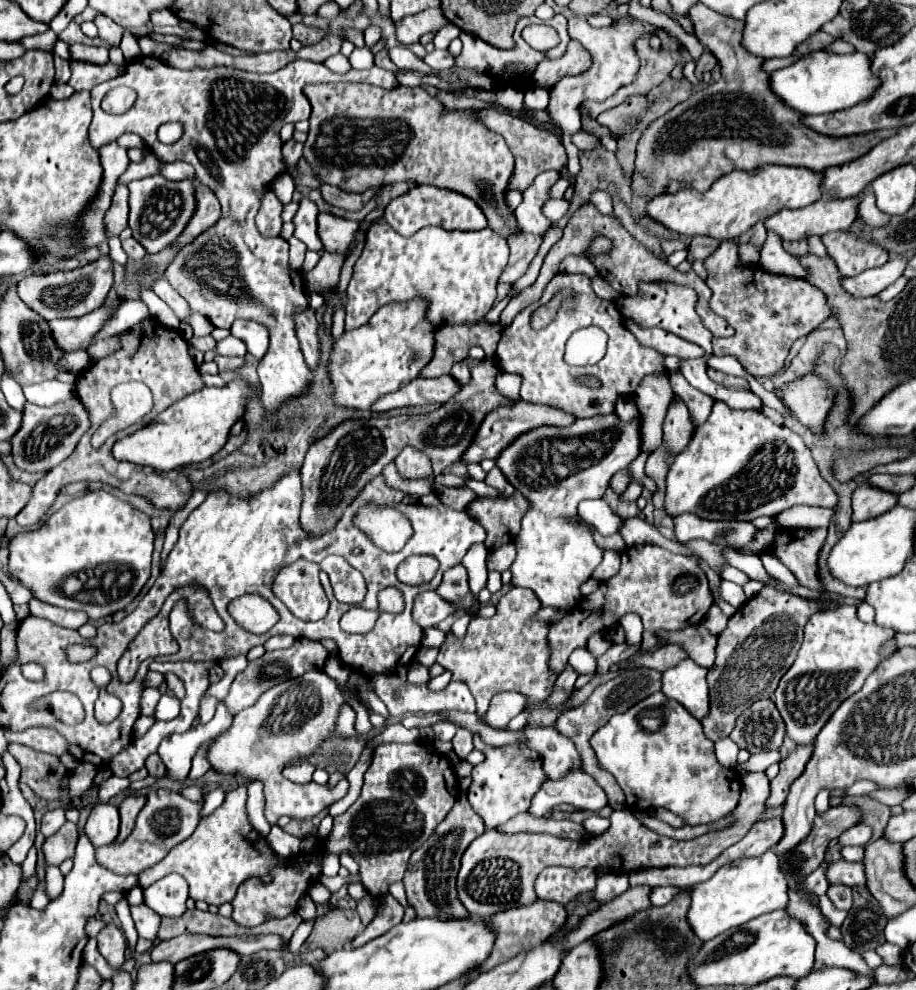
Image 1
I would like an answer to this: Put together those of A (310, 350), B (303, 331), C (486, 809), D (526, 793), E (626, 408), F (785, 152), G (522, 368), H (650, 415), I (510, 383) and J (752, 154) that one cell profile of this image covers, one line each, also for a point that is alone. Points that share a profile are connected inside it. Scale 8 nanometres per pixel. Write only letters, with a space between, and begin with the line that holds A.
A B
C D
E
F J
G
H
I

